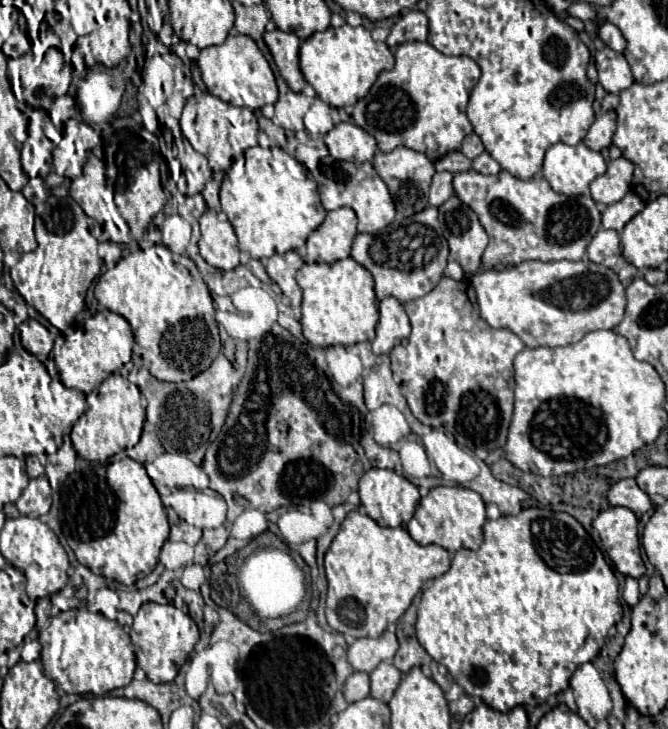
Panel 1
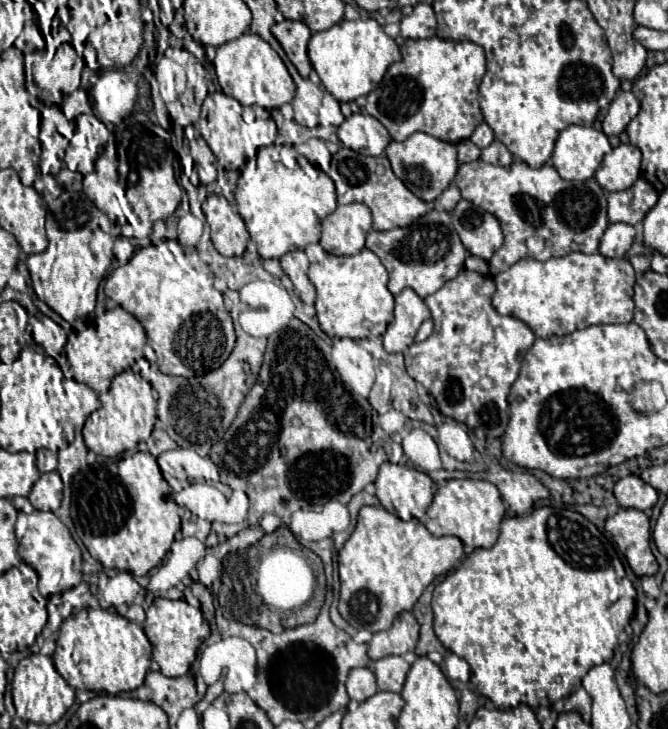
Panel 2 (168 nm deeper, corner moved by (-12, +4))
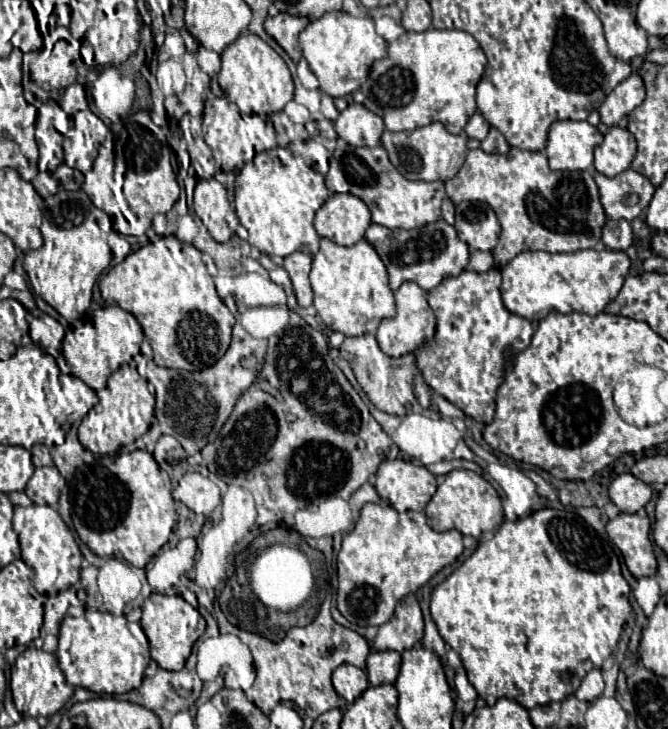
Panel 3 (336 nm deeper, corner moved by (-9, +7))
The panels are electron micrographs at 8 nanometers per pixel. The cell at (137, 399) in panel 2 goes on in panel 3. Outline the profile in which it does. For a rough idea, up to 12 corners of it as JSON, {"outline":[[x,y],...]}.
{"outline":[[121,365],[78,428],[95,455],[131,445],[154,419],[147,381]]}

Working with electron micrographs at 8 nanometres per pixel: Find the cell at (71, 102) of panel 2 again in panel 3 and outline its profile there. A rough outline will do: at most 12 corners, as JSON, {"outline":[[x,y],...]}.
{"outline":[[79,83],[65,89],[61,109],[73,115],[87,109],[85,89]]}

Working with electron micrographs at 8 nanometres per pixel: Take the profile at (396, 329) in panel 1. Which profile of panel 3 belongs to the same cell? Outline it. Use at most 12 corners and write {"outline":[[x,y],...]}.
{"outline":[[407,281],[397,315],[377,329],[389,357],[413,353],[435,333],[427,291]]}

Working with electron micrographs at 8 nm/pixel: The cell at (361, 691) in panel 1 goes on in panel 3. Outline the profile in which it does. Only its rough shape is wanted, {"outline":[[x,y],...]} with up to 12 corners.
{"outline":[[345,663],[335,669],[333,685],[353,703],[369,687],[363,669]]}

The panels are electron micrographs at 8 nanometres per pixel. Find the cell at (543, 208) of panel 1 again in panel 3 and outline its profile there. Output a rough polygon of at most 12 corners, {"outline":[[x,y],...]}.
{"outline":[[467,153],[445,181],[503,233],[495,267],[523,251],[591,249],[607,221],[591,171],[545,153]]}

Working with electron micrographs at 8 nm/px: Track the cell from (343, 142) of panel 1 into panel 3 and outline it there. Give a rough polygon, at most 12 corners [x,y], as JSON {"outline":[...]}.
{"outline":[[353,103],[335,121],[349,145],[377,147],[381,117]]}

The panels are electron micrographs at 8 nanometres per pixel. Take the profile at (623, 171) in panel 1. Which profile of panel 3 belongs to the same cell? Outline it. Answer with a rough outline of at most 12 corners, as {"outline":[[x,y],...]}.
{"outline":[[611,127],[595,149],[595,171],[615,177],[637,153],[627,129]]}

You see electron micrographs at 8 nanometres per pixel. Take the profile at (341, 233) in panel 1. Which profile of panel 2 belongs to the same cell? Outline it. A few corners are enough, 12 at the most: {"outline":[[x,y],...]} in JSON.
{"outline":[[366,204],[338,206],[322,222],[320,246],[356,254],[372,230]]}

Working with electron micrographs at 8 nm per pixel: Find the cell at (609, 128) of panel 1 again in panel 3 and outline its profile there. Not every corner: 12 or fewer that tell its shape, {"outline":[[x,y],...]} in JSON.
{"outline":[[635,71],[621,81],[599,107],[609,127],[627,117],[645,99]]}

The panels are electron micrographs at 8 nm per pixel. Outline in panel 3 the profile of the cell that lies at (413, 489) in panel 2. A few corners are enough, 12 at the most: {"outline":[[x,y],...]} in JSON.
{"outline":[[381,461],[375,489],[397,511],[423,511],[437,479],[423,465]]}

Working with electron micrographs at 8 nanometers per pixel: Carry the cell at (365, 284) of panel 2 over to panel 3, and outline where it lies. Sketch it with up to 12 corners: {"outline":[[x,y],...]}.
{"outline":[[321,239],[309,279],[317,315],[343,335],[395,313],[387,269],[365,239]]}

